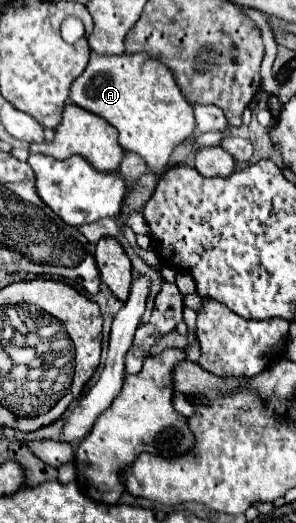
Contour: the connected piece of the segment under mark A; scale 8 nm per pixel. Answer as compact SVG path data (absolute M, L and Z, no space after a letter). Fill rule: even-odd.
M92 52L86 70L72 84L70 102L110 122L120 134L120 146L140 154L146 160L148 173L136 182L136 187L126 198L126 206L132 210L140 210L148 202L172 150L196 130L192 104L180 92L170 70L146 52L118 56L98 56Z

